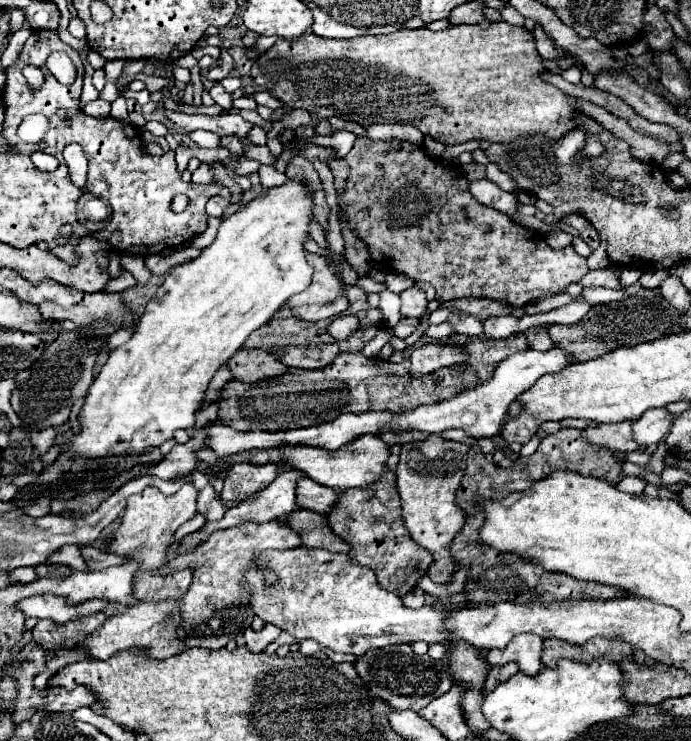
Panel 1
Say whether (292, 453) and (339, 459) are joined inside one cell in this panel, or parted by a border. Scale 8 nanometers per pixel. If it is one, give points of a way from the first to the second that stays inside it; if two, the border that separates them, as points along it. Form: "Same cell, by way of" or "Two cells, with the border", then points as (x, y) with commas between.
Same cell, by way of (328, 465)

